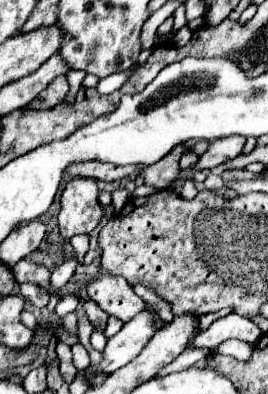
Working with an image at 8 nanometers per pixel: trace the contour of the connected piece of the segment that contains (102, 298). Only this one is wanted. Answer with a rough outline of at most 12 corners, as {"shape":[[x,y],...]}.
{"shape":[[114,275],[88,285],[102,311],[128,323],[148,305]]}

